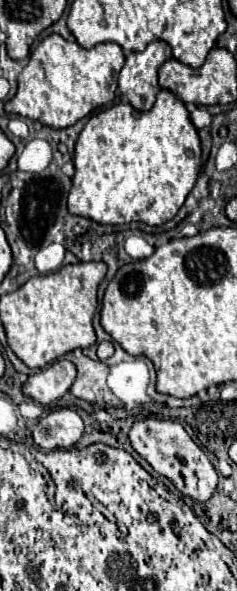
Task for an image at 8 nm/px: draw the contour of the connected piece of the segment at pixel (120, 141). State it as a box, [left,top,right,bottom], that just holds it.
[68,89,202,225]

